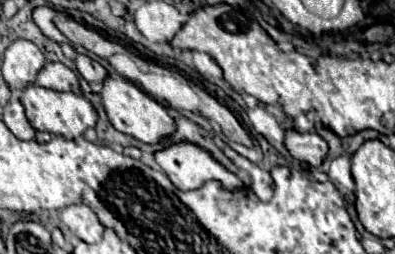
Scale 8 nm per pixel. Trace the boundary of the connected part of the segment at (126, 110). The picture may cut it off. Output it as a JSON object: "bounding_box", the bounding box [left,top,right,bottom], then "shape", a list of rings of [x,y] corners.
{"bounding_box":[101,75,175,143],"shape":[[[109,75],[103,83],[103,89],[101,89],[101,99],[103,99],[103,105],[105,105],[105,111],[107,111],[107,117],[109,121],[113,123],[113,127],[125,135],[131,135],[135,137],[137,141],[141,143],[161,143],[165,137],[173,135],[175,133],[175,121],[173,117],[169,115],[169,111],[157,103],[153,97],[149,97],[145,91],[137,89],[133,83],[129,83],[127,79],[119,77],[119,75]]]}

